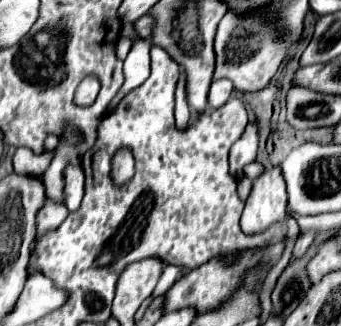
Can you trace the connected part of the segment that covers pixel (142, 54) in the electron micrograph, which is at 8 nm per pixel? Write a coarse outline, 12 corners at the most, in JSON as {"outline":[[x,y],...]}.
{"outline":[[123,24],[121,36],[131,38],[125,84],[115,96],[113,110],[123,94],[149,76],[151,42],[137,34],[133,24]]}

